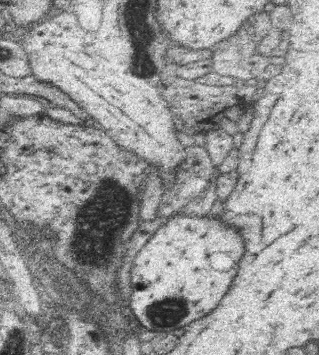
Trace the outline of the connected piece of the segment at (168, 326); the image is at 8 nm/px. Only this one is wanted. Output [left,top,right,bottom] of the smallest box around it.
[127,213,244,332]

